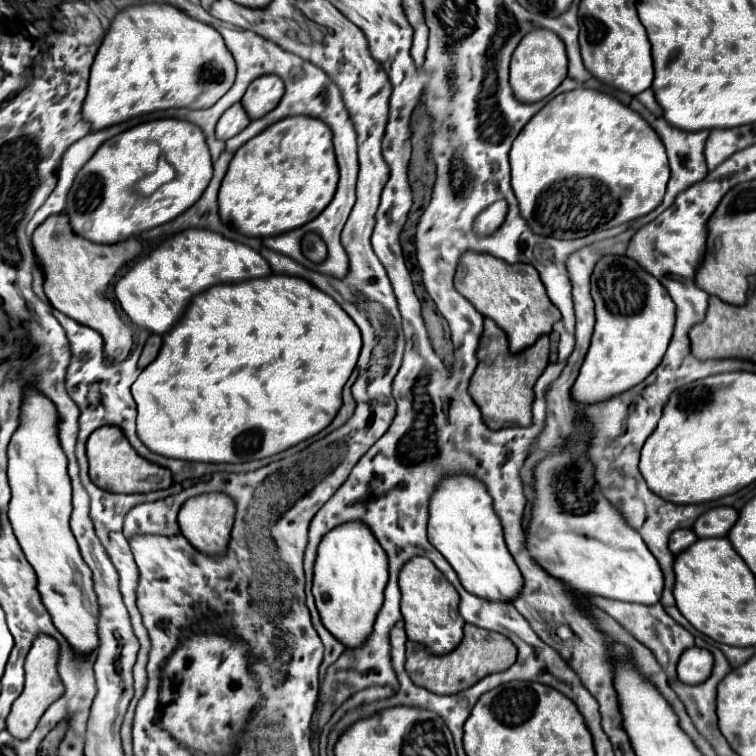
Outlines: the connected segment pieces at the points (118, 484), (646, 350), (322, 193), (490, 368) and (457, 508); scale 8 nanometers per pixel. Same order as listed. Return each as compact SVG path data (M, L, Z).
M103 426L97 428L89 440L87 440L87 458L89 458L89 478L91 482L107 492L115 492L115 494L147 494L147 492L155 492L155 490L165 490L173 484L171 480L171 472L163 466L151 464L145 458L141 458L131 444L127 442L127 438L123 436L123 432L115 426Z
M625 254L599 258L591 274L591 296L597 318L595 332L571 390L575 400L587 404L621 394L645 380L659 366L675 328L675 304L663 284Z
M289 116L243 144L219 190L219 216L245 236L277 236L317 218L331 202L339 182L331 130L309 116Z
M485 318L485 332L477 350L479 366L471 378L469 394L483 414L483 422L491 430L503 430L513 426L531 426L531 404L533 404L533 386L537 378L549 364L549 338L541 336L531 348L511 354L507 348L507 334L491 320Z
M449 476L437 486L429 504L429 540L457 572L463 588L489 602L513 602L525 586L491 506L491 496L473 476Z

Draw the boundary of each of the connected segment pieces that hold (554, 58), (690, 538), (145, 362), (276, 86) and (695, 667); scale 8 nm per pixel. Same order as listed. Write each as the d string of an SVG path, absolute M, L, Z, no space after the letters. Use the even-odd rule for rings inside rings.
M543 28L531 30L531 34L525 36L515 48L511 58L509 84L519 102L531 104L531 102L543 100L565 80L565 76L567 76L567 54L561 38L555 32L543 30Z
M675 530L669 538L669 550L677 556L683 550L687 550L693 542L697 542L697 536L693 530Z
M151 334L151 336L149 336L149 340L147 340L147 344L145 344L145 348L143 348L143 352L141 352L141 358L139 358L139 368L143 370L145 366L149 366L149 364L157 358L159 350L161 350L161 336Z
M269 74L269 76L261 76L251 82L241 104L245 106L249 118L257 120L257 118L263 118L265 114L269 114L273 110L273 106L277 106L281 102L283 94L285 94L285 86L283 86L281 78L277 78L275 74Z
M695 646L695 648L685 650L685 654L679 658L677 674L679 674L681 682L685 682L685 684L701 684L713 672L713 662L715 660L709 650Z

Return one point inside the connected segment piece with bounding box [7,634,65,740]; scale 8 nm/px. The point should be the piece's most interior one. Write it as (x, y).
(43, 686)

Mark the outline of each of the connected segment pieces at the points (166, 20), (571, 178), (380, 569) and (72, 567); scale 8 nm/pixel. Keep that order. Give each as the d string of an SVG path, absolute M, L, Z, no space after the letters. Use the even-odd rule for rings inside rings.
M139 4L129 6L117 14L109 32L95 56L89 78L89 92L83 102L83 120L93 130L105 130L115 124L127 122L141 114L151 114L169 108L203 110L213 106L235 84L237 64L229 52L223 36L199 20L189 18L169 4Z
M577 88L577 90L571 90L571 92L565 92L565 94L559 94L555 96L551 102L547 102L527 124L525 128L519 132L519 136L515 138L513 142L513 148L511 148L511 154L509 154L509 162L511 162L511 186L513 186L513 192L519 200L519 210L521 210L521 216L527 220L529 228L535 232L535 234L541 234L541 236L553 236L553 238L583 238L591 232L597 232L597 230L607 230L607 228L613 228L613 226L619 226L623 222L631 222L631 220L637 220L645 214L649 214L651 210L655 210L661 200L663 200L663 194L665 194L665 186L667 186L667 180L669 180L669 164L667 164L667 154L665 154L665 146L661 142L661 138L657 136L657 132L637 114L633 112L631 108L623 106L619 100L615 100L613 96L609 94L603 94L603 92L597 92L597 90L587 90L587 88Z
M351 520L327 532L315 560L313 596L325 628L345 646L355 646L369 636L377 612L383 606L383 590L389 580L389 560L371 528Z
M31 384L23 392L21 402L21 414L19 414L19 428L15 430L9 448L9 484L11 484L11 502L9 502L9 520L15 530L15 536L29 560L29 564L35 568L37 574L37 588L41 592L43 604L49 610L55 628L67 638L67 642L79 652L89 654L99 646L97 636L97 598L91 586L91 570L85 564L85 560L79 554L79 546L75 542L75 536L69 528L69 516L71 516L71 482L67 476L67 456L63 454L61 442L59 442L59 412L53 406L53 402L35 386Z

